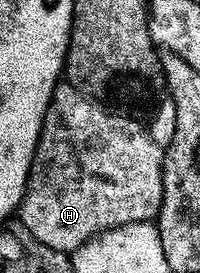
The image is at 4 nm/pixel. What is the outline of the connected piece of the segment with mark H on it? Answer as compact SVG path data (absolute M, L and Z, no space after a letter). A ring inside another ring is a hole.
M67 82L56 85L52 101L46 112L46 118L42 124L42 134L38 138L36 153L30 166L28 175L28 185L24 191L24 197L18 209L18 217L24 225L23 231L29 232L38 242L50 246L59 252L73 253L77 248L85 244L92 236L99 236L101 232L126 226L127 224L137 224L143 220L152 222L159 217L162 206L162 170L164 169L164 154L162 149L152 141L147 127L139 119L125 116L115 110L109 110L98 100L93 100L91 96L82 94L75 86Z

